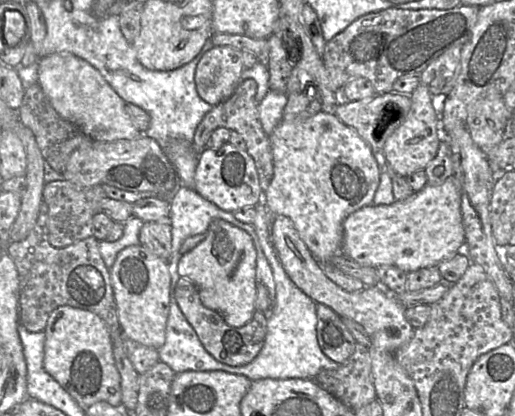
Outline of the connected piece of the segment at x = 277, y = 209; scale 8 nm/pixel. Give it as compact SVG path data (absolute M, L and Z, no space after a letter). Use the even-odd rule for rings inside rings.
M320 111L303 121L282 120L269 135L272 149L274 173L261 203L274 216L284 215L294 224L324 274L347 292L365 288L359 279L342 273L330 263L333 256L342 254L343 222L351 213L372 204L380 182L381 169L368 143L351 127L345 125L333 112Z

